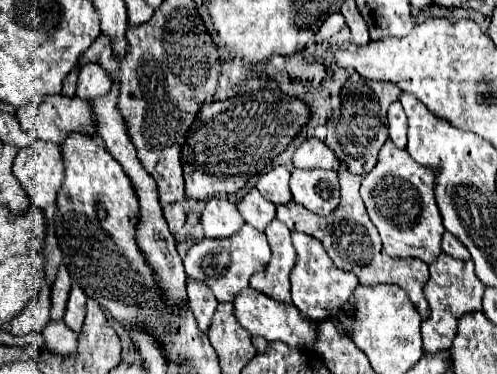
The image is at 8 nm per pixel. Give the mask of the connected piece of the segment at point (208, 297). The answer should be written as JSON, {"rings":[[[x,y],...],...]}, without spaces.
{"rings":[[[187,278],[187,296],[189,296],[189,306],[197,318],[199,330],[207,332],[211,326],[215,306],[219,304],[215,294],[211,294],[211,288],[203,286],[203,282],[195,282]]]}

